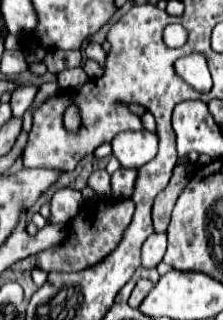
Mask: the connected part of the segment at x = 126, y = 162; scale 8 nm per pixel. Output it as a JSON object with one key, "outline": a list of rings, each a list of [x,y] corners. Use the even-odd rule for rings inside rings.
{"outline":[[[149,130],[121,132],[113,138],[113,156],[123,168],[141,168],[157,154],[157,134]]]}

